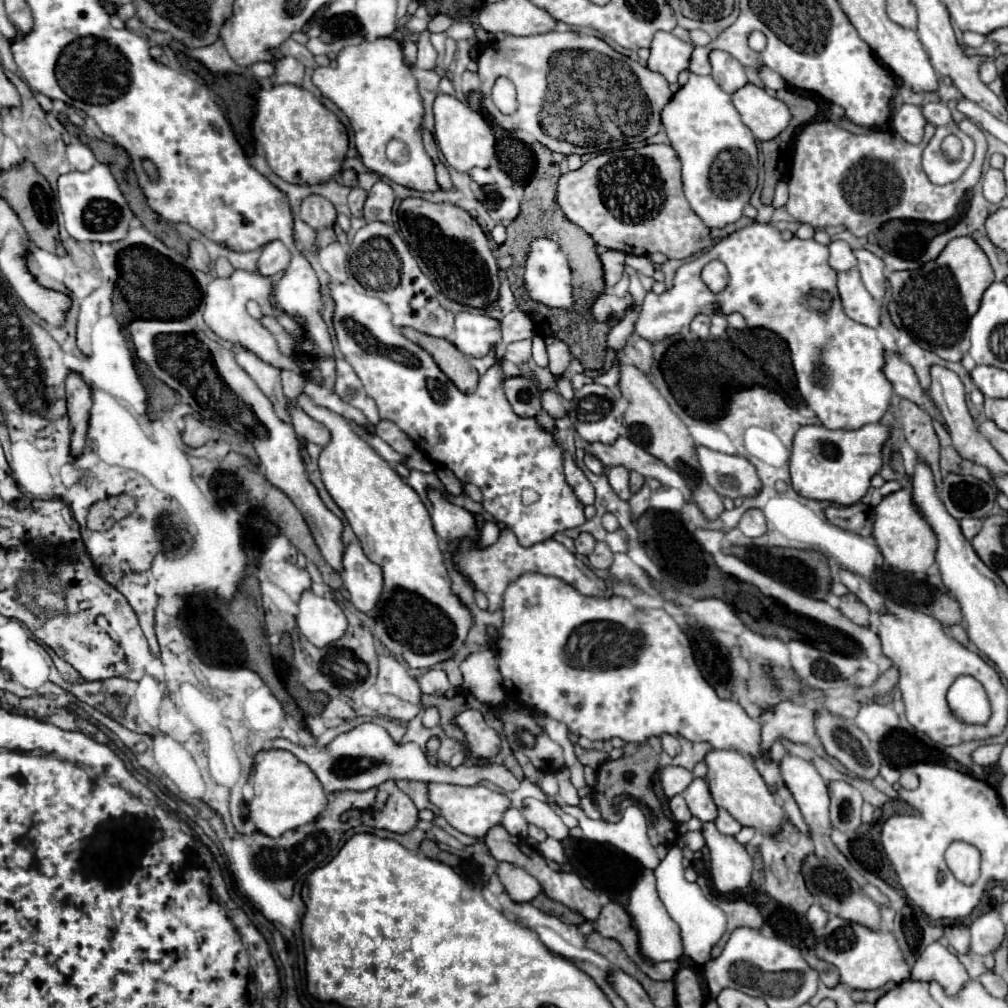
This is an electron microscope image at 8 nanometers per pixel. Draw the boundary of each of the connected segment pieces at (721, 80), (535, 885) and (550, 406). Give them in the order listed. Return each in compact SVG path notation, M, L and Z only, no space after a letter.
M713 50L709 54L709 60L711 60L711 66L713 66L713 80L717 80L717 84L733 94L737 92L737 88L743 88L747 84L747 76L745 76L745 68L733 60L733 56L729 56L727 52L721 52L721 50Z
M501 862L497 868L497 876L515 902L531 902L541 892L541 884L521 866Z
M555 388L541 392L541 408L543 408L549 416L553 416L553 418L563 418L563 416L567 414L567 410L565 410L565 406L563 406L563 400L561 400L561 396L557 394Z

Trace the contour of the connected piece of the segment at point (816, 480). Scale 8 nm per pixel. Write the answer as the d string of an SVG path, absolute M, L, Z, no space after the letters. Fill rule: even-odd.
M865 424L857 430L829 430L825 426L801 426L795 434L791 452L791 480L797 494L813 500L825 500L835 504L859 502L869 486L871 478L883 466L883 444L889 440L891 428L887 424Z

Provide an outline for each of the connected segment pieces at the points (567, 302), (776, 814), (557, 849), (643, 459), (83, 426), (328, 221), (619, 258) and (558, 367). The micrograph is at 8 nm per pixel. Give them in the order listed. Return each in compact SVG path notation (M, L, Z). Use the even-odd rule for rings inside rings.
M537 238L531 242L525 262L525 292L531 300L537 300L539 304L557 308L557 310L569 310L573 308L573 288L571 288L571 270L569 264L555 240L549 238Z
M709 750L705 754L707 776L705 782L713 796L713 802L719 808L725 808L733 818L737 818L743 826L755 826L765 834L773 834L787 820L785 812L775 804L773 794L767 790L761 774L755 768L755 762L737 752L737 750Z
M545 838L541 844L541 854L547 858L547 860L555 860L555 862L565 862L565 854L563 854L563 848L561 848L561 842L555 840L555 838Z
M617 438L613 444L587 444L585 452L593 454L605 466L623 464L627 470L635 470L641 476L645 476L645 480L655 478L663 486L677 488L683 492L685 500L691 502L691 488L681 478L681 474L667 468L665 464L661 464L661 460L657 460L655 456L651 456L649 452L645 452L643 448L633 444L629 438Z
M71 372L67 378L67 408L71 414L71 428L73 428L71 456L77 458L85 448L85 432L87 432L89 410L91 410L91 392L83 382L83 378L75 372Z
M311 194L311 196L307 196L303 200L299 216L313 230L321 230L321 228L331 228L335 224L337 212L335 212L335 208L333 208L333 204L329 200L325 200L323 196Z
M609 250L609 252L601 254L601 262L603 262L603 270L605 270L605 282L611 288L623 276L623 270L625 270L625 252Z
M553 336L545 338L545 344L547 344L547 354L549 354L549 370L555 378L561 378L573 360L569 346Z

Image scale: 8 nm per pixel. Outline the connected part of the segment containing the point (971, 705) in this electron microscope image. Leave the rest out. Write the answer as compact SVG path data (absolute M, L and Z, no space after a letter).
M957 676L947 690L947 704L953 716L965 724L987 724L991 716L987 692L973 676Z

